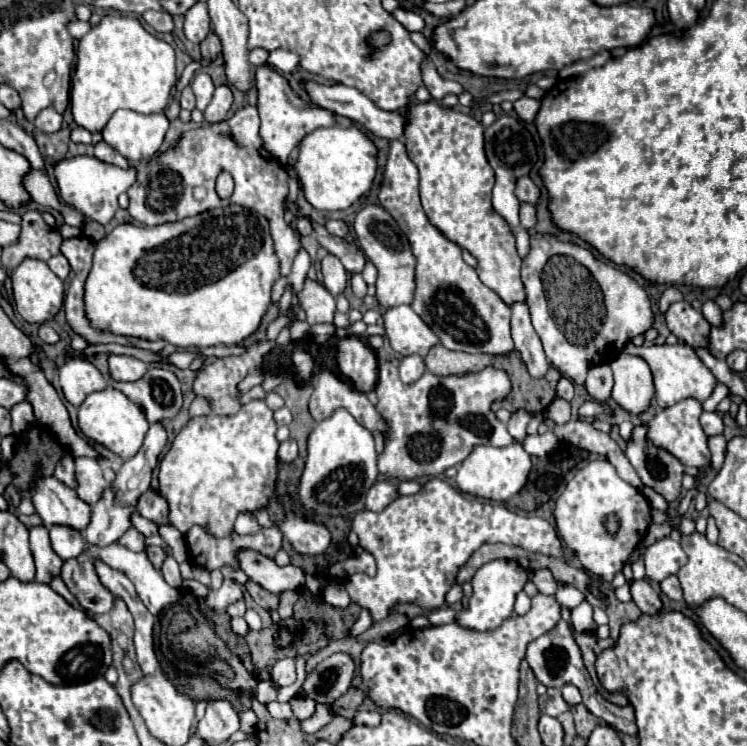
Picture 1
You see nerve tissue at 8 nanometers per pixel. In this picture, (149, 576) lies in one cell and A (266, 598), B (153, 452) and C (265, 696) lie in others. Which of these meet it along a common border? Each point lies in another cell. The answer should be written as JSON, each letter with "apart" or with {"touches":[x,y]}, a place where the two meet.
{"A":"apart","B":{"touches":[101,546]},"C":"apart"}

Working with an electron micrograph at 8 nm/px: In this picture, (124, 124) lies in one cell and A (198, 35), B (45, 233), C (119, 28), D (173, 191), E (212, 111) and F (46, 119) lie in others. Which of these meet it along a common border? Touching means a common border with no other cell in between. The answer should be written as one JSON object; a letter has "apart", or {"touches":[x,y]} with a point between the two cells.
{"A":"apart","B":"apart","C":{"touches":[129,109]},"D":{"touches":[150,159]},"E":"apart","F":"apart"}

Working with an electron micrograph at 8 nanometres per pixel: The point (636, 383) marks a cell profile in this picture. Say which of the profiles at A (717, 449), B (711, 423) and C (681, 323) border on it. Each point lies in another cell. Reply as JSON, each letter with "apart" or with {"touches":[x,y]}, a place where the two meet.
{"A":"apart","B":"apart","C":"apart"}

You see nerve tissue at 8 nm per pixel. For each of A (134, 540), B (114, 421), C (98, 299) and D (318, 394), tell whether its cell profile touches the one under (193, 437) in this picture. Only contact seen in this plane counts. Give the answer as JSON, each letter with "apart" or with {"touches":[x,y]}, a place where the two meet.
{"A":"apart","B":"apart","C":"apart","D":"apart"}

